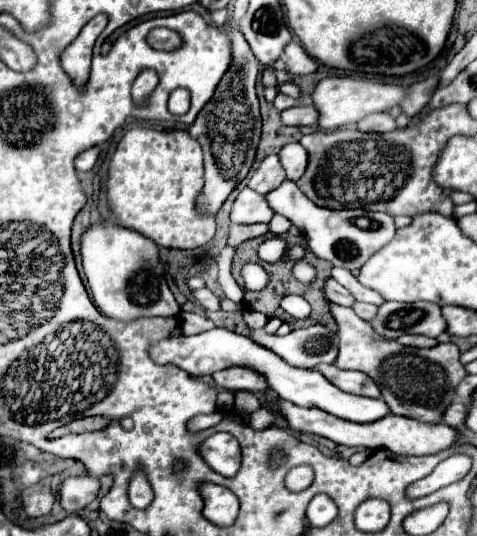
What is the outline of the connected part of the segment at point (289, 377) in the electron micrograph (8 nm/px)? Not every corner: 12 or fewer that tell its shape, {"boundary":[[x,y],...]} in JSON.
{"boundary":[[227,328],[151,346],[157,364],[191,376],[247,366],[281,400],[355,424],[389,414]]}

